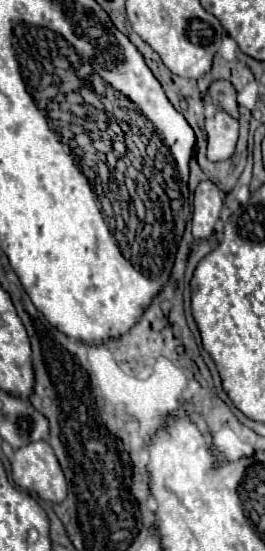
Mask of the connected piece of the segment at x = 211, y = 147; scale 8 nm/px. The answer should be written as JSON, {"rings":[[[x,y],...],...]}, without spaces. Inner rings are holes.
{"rings":[[[220,111],[214,117],[206,119],[208,149],[206,157],[210,161],[224,161],[234,153],[238,141],[238,121],[228,113]]]}

